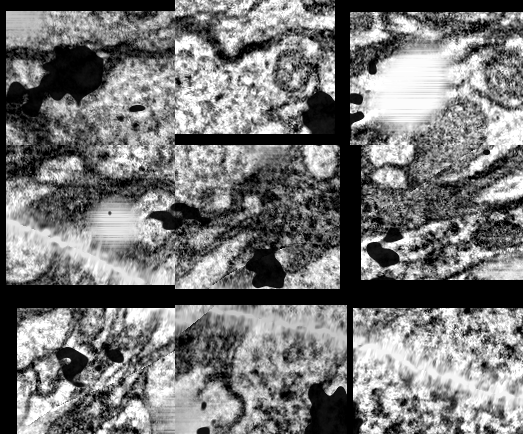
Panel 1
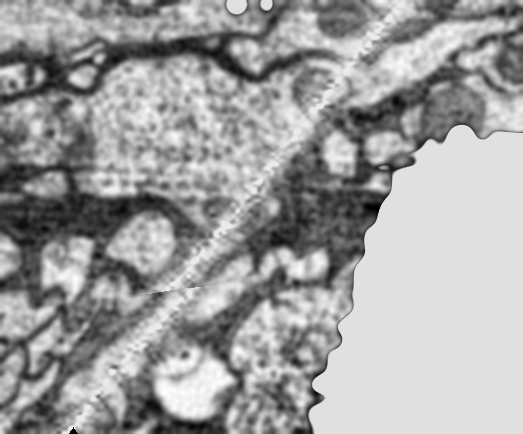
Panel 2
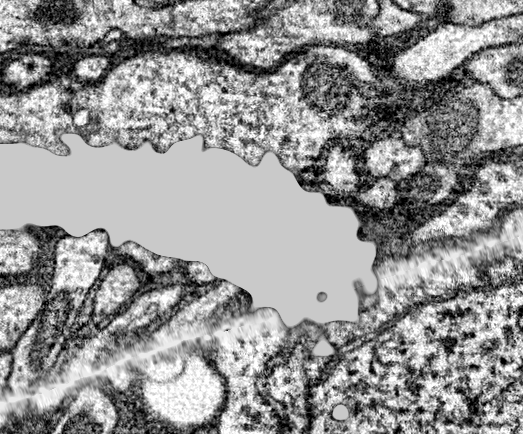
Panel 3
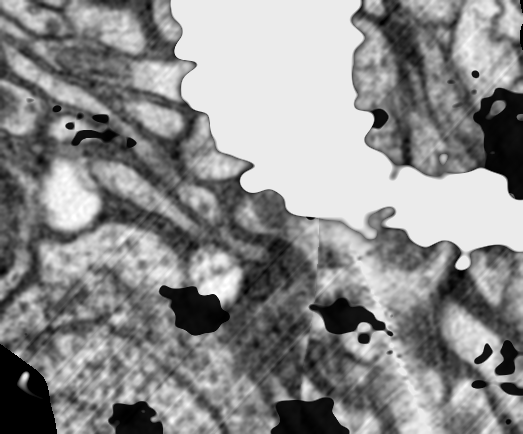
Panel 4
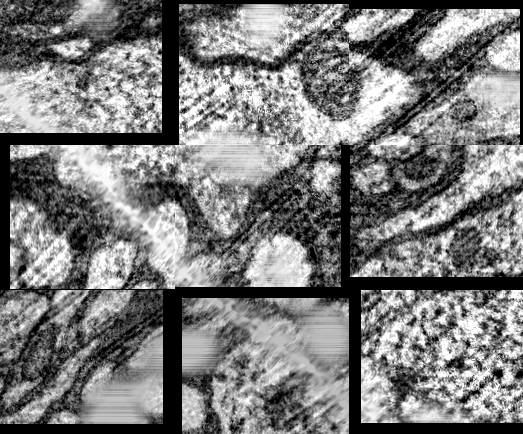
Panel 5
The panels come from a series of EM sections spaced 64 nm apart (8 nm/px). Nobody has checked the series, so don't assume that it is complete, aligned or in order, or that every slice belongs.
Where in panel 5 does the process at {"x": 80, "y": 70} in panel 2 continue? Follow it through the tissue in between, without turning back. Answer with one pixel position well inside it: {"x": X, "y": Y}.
{"x": 75, "y": 49}

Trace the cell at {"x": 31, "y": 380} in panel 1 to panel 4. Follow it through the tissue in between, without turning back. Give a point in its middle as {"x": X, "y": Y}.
{"x": 42, "y": 22}

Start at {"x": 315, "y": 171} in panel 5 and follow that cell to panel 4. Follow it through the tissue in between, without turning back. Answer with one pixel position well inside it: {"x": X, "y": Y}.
{"x": 328, "y": 280}

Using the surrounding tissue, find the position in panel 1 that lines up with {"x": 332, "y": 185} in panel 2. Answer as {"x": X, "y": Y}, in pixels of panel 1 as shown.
{"x": 309, "y": 194}

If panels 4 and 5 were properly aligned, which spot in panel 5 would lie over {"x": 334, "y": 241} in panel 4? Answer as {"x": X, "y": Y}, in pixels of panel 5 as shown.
{"x": 291, "y": 154}

